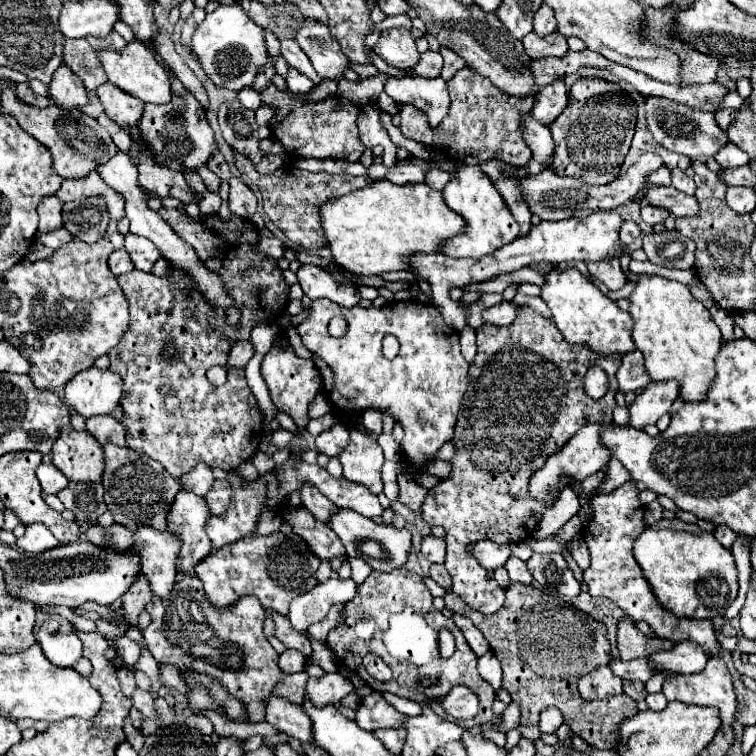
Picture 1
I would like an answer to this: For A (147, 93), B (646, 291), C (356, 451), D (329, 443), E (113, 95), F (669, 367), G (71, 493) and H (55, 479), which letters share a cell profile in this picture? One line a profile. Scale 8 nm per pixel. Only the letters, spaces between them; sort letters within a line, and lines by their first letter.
A
B F
C
D
E
G
H

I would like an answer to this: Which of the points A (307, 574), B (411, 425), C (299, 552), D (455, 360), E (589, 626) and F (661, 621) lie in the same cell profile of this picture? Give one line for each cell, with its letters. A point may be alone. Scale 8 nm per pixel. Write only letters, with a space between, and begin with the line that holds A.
A C
B D
E
F

